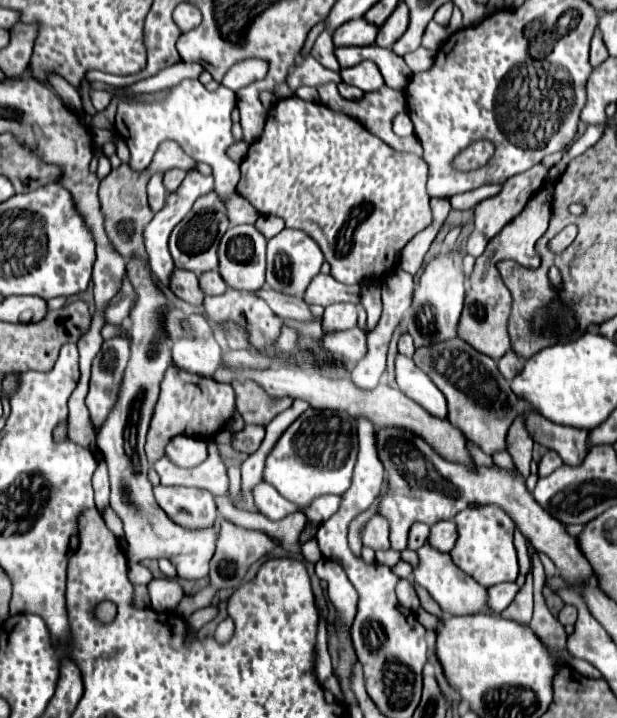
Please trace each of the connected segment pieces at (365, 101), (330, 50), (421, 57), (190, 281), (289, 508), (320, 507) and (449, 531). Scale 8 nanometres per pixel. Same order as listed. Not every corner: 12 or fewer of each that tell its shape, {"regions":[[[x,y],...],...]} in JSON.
{"regions":[[[336,84],[318,86],[320,102],[356,118],[394,150],[422,156],[416,136],[392,132],[406,112],[404,92],[384,86],[344,100]],[[324,32],[316,38],[310,54],[324,68],[340,70],[332,34]],[[426,48],[410,52],[404,62],[412,72],[430,68],[434,52]],[[174,270],[170,290],[192,306],[200,306],[204,294],[198,276]],[[270,484],[254,486],[256,510],[270,518],[282,520],[296,512]],[[324,495],[304,512],[308,520],[324,522],[340,506],[342,497]],[[452,520],[430,528],[428,544],[450,552],[458,538]]]}

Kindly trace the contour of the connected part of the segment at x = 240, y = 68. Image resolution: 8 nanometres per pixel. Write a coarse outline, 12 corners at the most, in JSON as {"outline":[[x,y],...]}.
{"outline":[[240,60],[226,72],[222,84],[238,92],[262,80],[266,60]]}

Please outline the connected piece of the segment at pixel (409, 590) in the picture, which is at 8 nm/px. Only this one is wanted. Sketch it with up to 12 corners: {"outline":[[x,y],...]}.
{"outline":[[406,579],[396,586],[399,603],[410,610],[418,610],[419,597]]}

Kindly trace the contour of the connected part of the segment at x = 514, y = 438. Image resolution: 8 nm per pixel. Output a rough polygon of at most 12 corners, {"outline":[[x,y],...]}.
{"outline":[[520,416],[506,434],[506,450],[524,480],[530,474],[532,438]]}

